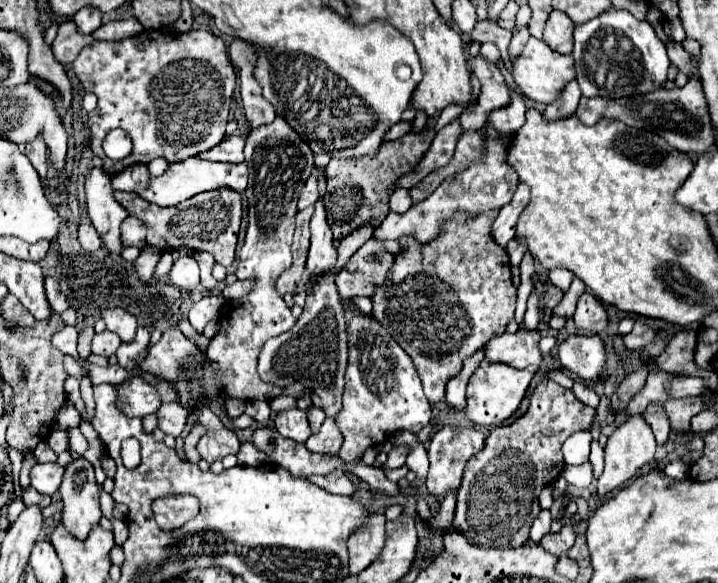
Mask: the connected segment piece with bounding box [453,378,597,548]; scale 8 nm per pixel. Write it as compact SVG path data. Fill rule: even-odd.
M543 378L529 398L527 412L509 426L493 428L487 438L485 448L467 462L463 478L461 478L461 486L457 490L457 510L455 510L455 518L453 518L453 528L457 532L465 534L465 538L471 544L477 544L483 548L521 548L521 546L525 546L529 542L531 522L541 512L539 494L543 492L545 486L553 484L565 468L563 454L561 454L563 442L573 432L589 428L593 424L595 416L597 416L595 408L579 402L571 390L559 386L557 382L553 382L549 378Z

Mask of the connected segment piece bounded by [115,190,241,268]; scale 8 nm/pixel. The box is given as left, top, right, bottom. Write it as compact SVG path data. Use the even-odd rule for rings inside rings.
M211 190L201 192L177 206L161 208L143 202L141 198L129 194L129 192L115 192L115 200L129 212L135 214L145 226L147 226L147 244L155 246L159 250L167 248L197 248L213 254L213 258L229 268L235 260L235 248L237 248L239 224L241 224L241 194L237 190Z

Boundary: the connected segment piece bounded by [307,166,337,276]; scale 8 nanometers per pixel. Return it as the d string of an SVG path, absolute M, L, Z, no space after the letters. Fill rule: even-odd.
M317 166L317 176L319 176L319 200L315 202L315 214L311 218L311 246L309 246L309 256L307 256L307 268L311 272L311 276L319 276L325 270L333 268L335 260L337 260L337 252L333 246L333 238L331 238L331 230L327 224L327 214L325 214L325 190L327 190L327 182L325 182L325 168Z

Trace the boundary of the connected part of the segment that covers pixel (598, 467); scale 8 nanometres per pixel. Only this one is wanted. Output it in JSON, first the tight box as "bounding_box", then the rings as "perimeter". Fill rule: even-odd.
{"bounding_box":[589,440,604,479],"perimeter":[[[593,440],[591,443],[589,461],[593,466],[593,476],[598,479],[604,469],[604,450],[598,440]]]}

